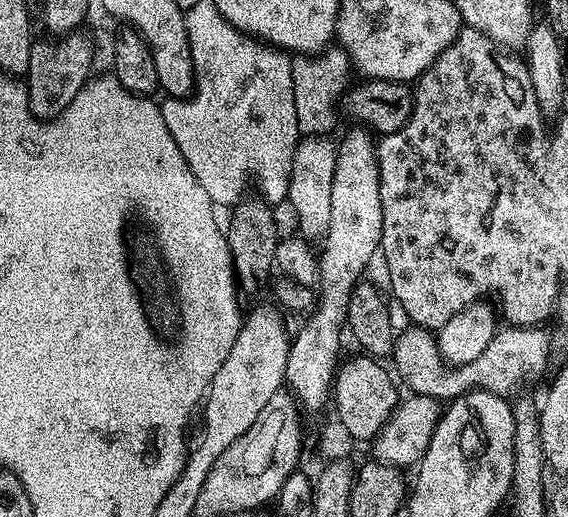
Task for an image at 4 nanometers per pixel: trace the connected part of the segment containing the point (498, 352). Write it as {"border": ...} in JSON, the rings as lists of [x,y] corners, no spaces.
{"border":[[[412,325],[410,329],[398,331],[393,351],[393,370],[401,382],[403,377],[402,385],[407,385],[411,394],[424,394],[430,398],[454,400],[470,390],[484,390],[507,398],[522,386],[537,381],[546,372],[547,361],[551,358],[551,340],[546,329],[499,328],[477,360],[458,368],[449,368],[439,351],[436,335],[422,326]]]}

